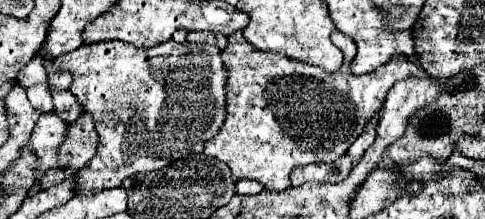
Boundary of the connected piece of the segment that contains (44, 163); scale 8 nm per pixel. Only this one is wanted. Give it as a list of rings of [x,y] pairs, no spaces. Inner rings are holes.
[[[48,112],[48,114],[42,114],[34,126],[34,132],[30,136],[30,150],[36,154],[38,162],[40,162],[40,174],[38,178],[50,168],[56,164],[56,158],[58,158],[58,148],[60,144],[64,142],[66,138],[66,122],[54,114],[54,112]]]

